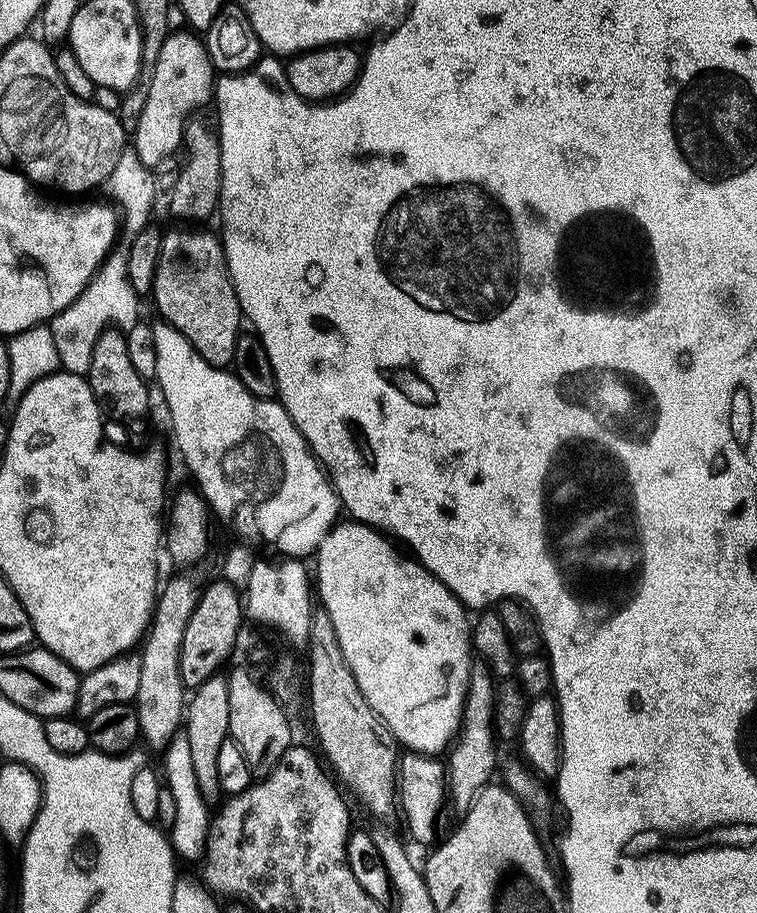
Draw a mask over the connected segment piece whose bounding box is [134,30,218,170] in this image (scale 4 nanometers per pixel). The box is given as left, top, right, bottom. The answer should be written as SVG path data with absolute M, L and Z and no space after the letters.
M191 30L184 32L173 31L162 46L162 54L158 54L158 62L151 65L152 81L146 84L148 97L146 110L142 110L142 118L134 129L134 150L142 160L142 166L159 170L176 151L178 153L185 147L185 128L190 120L197 115L199 108L213 103L218 73L212 67L212 59L208 53L207 43L197 33Z

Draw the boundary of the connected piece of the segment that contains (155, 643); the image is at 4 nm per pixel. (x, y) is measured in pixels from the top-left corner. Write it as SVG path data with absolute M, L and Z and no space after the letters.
M172 580L168 585L163 585L156 602L156 611L152 617L150 631L143 641L141 685L138 688L138 698L134 705L139 714L140 733L145 745L165 751L175 739L179 726L181 729L186 714L186 689L181 680L180 651L182 650L182 638L186 638L186 626L196 609L198 588L195 588L188 580Z

